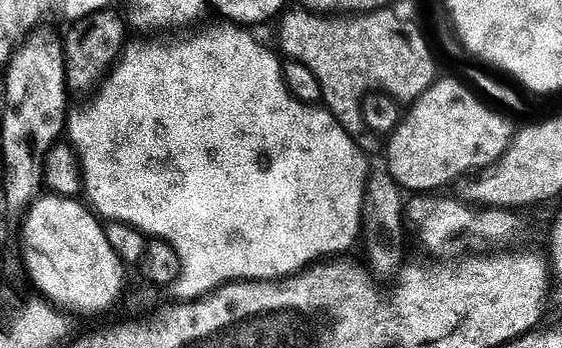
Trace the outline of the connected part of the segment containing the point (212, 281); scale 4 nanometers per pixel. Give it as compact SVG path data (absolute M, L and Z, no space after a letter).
M233 23L221 24L225 25L217 25L214 29L205 29L202 33L193 33L190 37L163 37L167 35L157 35L161 37L145 37L142 41L130 40L125 48L121 50L117 63L110 68L105 79L101 81L99 88L96 90L96 93L98 92L97 98L90 105L83 106L78 113L77 110L70 112L67 118L67 141L77 155L78 164L81 165L83 197L89 208L97 214L98 218L104 219L106 222L118 221L127 224L131 228L137 229L141 235L148 235L150 238L157 238L168 243L181 260L182 273L179 281L181 285L185 284L184 300L189 303L207 297L211 293L216 293L222 285L232 285L234 281L280 281L310 268L310 266L322 259L332 258L329 257L332 253L347 252L356 241L358 244L359 236L362 234L362 209L366 206L367 200L367 186L365 187L365 184L369 181L369 165L365 162L365 153L357 146L356 139L344 129L346 126L342 122L336 121L328 109L317 105L305 105L302 101L295 100L285 85L282 58L276 52L273 54L267 46L260 45L249 34L252 32L248 28L238 27Z

